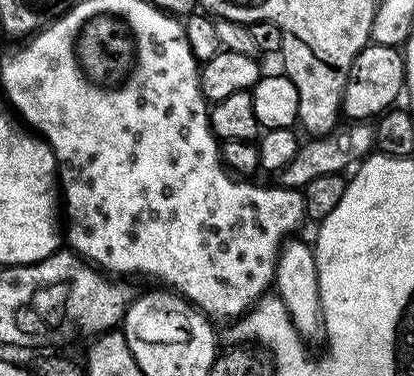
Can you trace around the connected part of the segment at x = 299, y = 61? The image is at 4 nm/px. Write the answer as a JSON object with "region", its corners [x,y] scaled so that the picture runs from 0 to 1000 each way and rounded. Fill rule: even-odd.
{"region":[[[727,90],[691,93],[679,130],[681,149],[684,191],[710,223],[722,261],[720,327],[749,354],[746,359],[783,364],[812,338],[807,330],[814,319],[814,293],[819,303],[829,271],[826,250],[853,165],[814,165],[814,154],[795,165],[795,154],[775,154],[775,144],[766,144],[766,112],[756,112],[756,101],[727,101]],[[761,282],[790,285],[761,295]]]}

